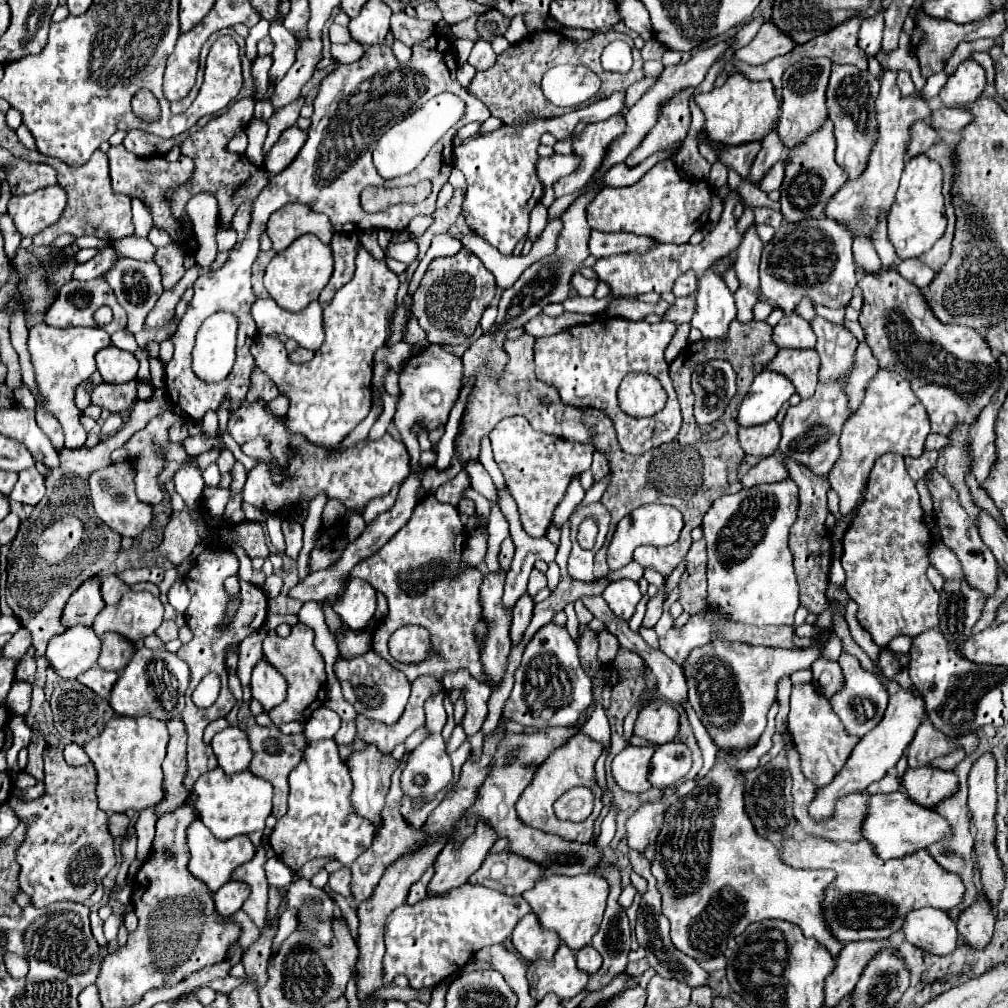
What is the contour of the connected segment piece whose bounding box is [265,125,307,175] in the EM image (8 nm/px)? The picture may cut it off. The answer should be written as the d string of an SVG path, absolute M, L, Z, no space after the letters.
M297 125L289 127L281 133L279 141L271 147L271 151L265 155L265 167L271 175L281 173L301 151L301 147L307 141L307 133L301 131Z

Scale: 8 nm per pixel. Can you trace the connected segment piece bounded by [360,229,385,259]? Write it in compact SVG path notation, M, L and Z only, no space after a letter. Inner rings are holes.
M368 229L360 235L361 244L375 257L375 259L382 259L384 257L384 252L377 242L378 230ZM373 232L373 233L371 233Z

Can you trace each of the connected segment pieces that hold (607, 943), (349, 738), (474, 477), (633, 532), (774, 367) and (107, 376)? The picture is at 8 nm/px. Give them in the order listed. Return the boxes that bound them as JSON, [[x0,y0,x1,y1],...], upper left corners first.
[[587,867,631,991],[335,721,355,745],[465,461,497,501],[607,505,683,569],[765,349,817,399],[95,345,139,383]]

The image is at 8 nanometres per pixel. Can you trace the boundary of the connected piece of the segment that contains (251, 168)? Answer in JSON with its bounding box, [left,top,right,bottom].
[165,99,269,229]

